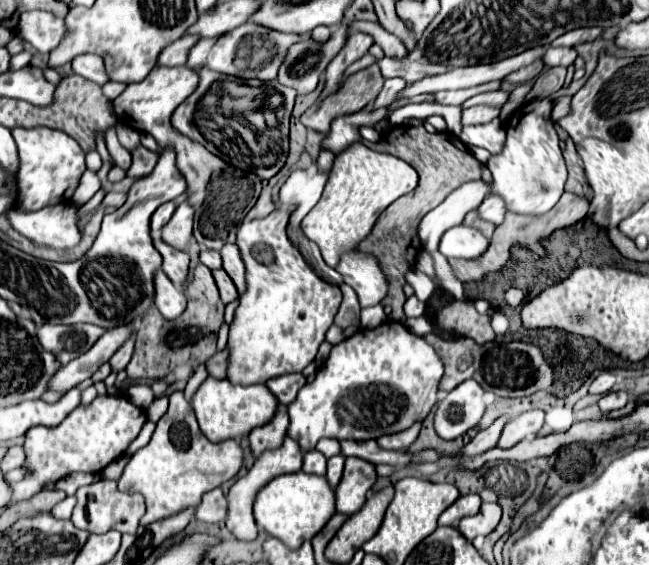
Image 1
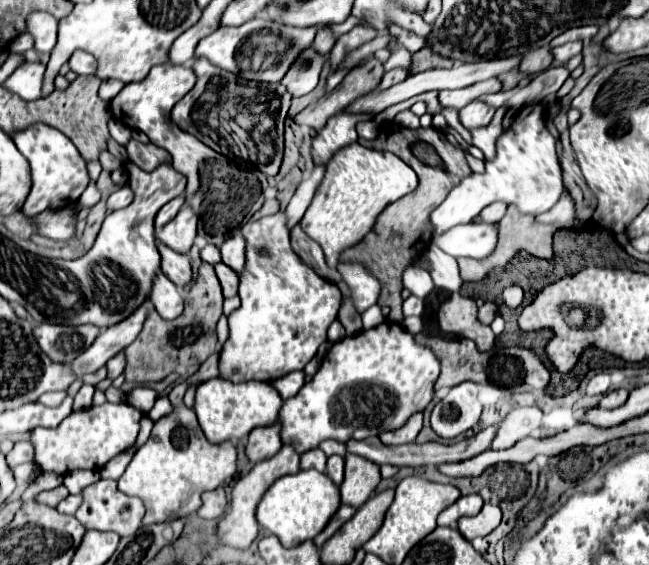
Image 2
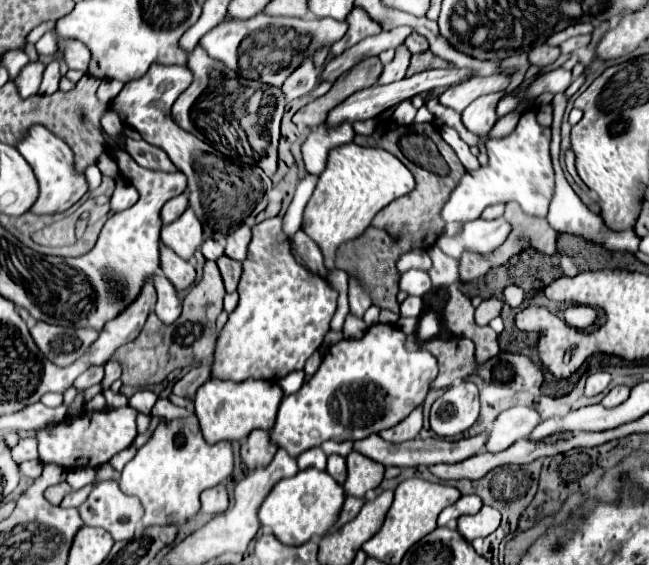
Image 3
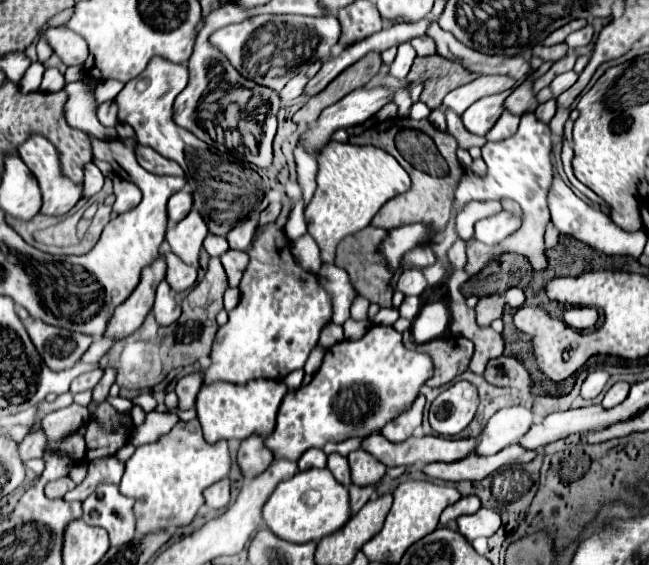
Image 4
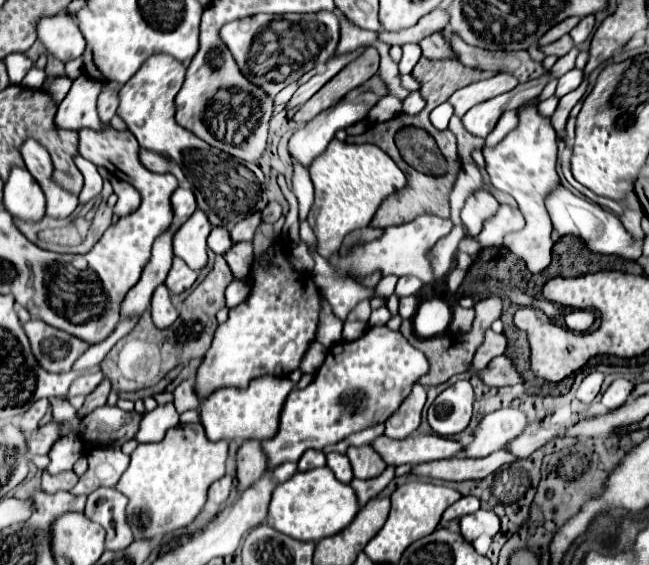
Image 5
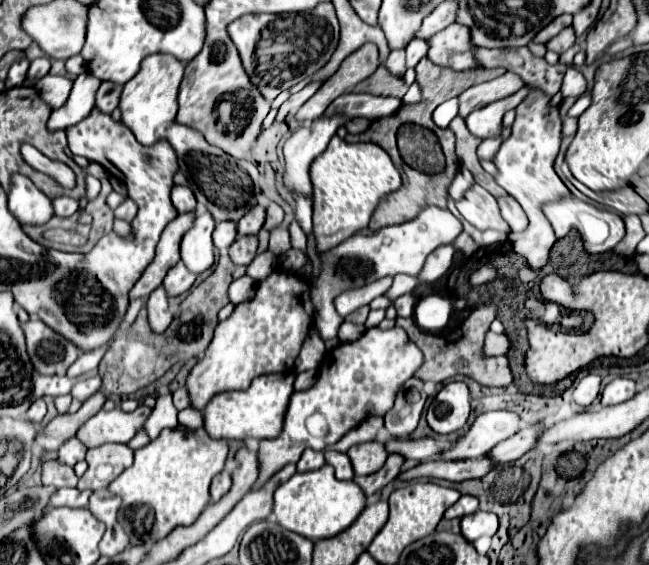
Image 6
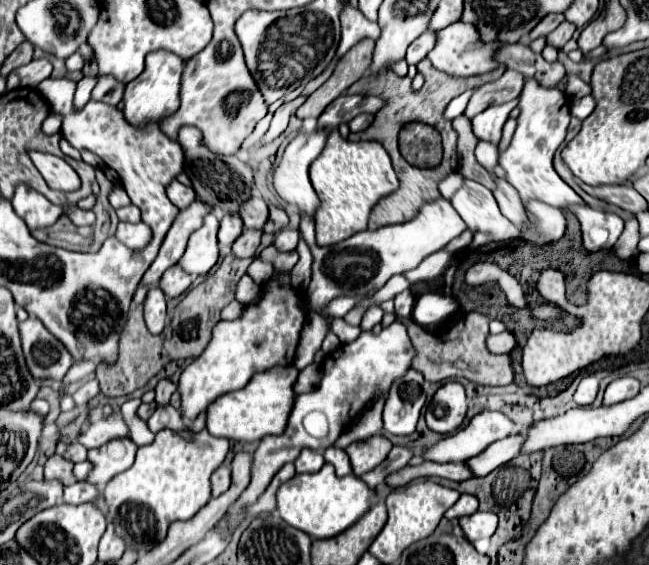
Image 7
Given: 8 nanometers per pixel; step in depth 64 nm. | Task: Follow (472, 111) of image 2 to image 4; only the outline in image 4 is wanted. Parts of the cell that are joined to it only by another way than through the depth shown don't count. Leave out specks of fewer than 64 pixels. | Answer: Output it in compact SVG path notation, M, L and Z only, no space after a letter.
M500 92L500 94L492 94L492 96L484 96L480 100L476 100L464 114L462 114L462 122L466 126L466 130L470 130L472 134L484 136L500 118L500 114L504 112L502 102L510 92Z

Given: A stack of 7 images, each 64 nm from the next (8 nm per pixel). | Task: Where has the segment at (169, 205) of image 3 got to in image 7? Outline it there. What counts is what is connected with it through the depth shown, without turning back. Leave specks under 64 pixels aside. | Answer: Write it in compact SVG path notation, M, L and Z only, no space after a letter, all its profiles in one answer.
M172 180L170 186L166 188L166 192L168 192L168 198L172 200L172 204L174 204L178 210L188 208L188 206L196 200L194 190L188 188L188 186L184 186L184 184L180 184L178 180Z

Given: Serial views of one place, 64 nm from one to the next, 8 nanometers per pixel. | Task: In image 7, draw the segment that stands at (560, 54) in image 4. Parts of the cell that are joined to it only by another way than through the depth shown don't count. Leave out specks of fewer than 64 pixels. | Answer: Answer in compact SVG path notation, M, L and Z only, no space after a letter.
M562 22L552 34L548 34L548 38L546 38L546 42L550 44L550 46L554 46L556 50L560 50L570 38L572 38L572 34L576 32L576 26L572 26L570 22Z

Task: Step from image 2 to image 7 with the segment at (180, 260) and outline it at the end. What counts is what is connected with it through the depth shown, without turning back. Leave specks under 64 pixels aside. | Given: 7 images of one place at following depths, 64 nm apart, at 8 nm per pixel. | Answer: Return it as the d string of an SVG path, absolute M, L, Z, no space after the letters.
M176 264L176 266L172 266L172 268L168 268L168 270L164 272L164 276L162 276L162 280L160 280L158 286L164 290L164 294L166 294L168 298L176 298L176 296L180 296L182 292L186 292L186 290L190 288L190 284L192 284L192 276L186 274L186 272Z

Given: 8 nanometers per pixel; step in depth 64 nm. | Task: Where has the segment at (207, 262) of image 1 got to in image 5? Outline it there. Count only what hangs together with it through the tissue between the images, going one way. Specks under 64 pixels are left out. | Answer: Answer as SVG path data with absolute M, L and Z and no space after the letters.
M214 228L208 236L208 248L214 252L214 254L224 254L228 248L232 246L232 240L230 240L230 234L226 228Z

